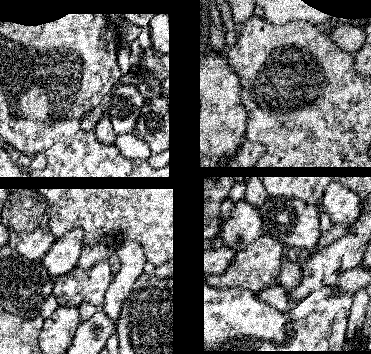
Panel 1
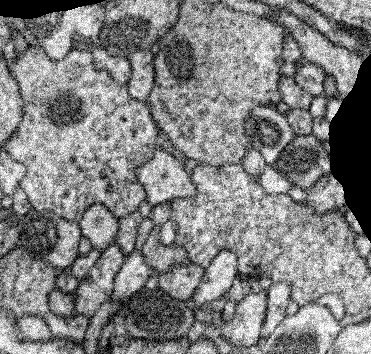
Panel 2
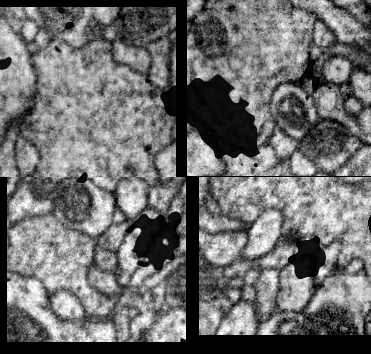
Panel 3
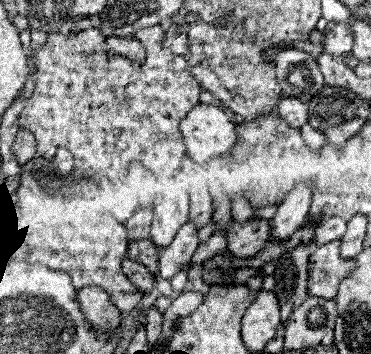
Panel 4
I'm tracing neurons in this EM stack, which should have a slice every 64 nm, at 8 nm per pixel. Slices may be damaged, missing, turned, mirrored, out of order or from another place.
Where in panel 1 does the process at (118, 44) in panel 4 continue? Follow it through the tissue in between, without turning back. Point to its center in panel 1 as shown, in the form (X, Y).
(349, 38)

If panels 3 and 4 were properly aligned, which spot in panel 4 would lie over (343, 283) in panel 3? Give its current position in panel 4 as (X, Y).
(367, 267)

